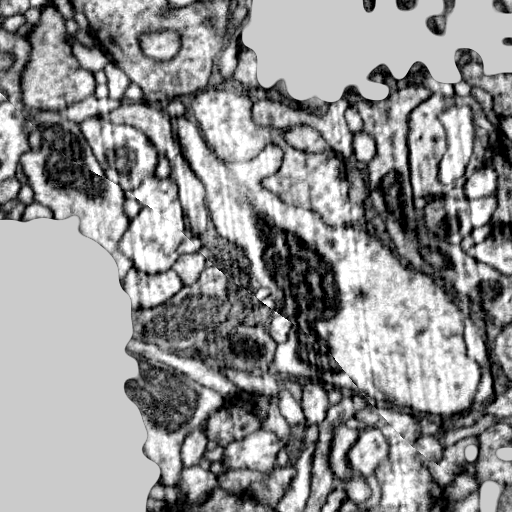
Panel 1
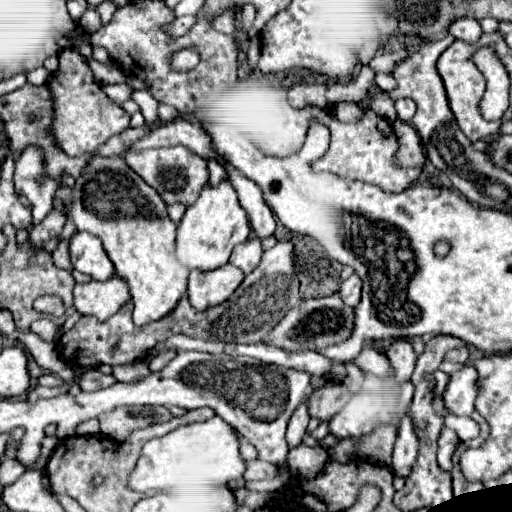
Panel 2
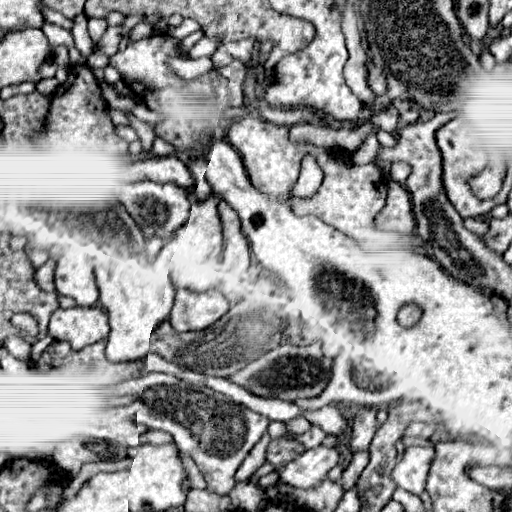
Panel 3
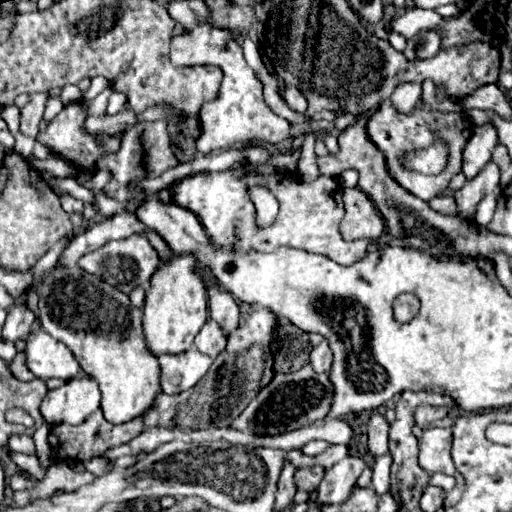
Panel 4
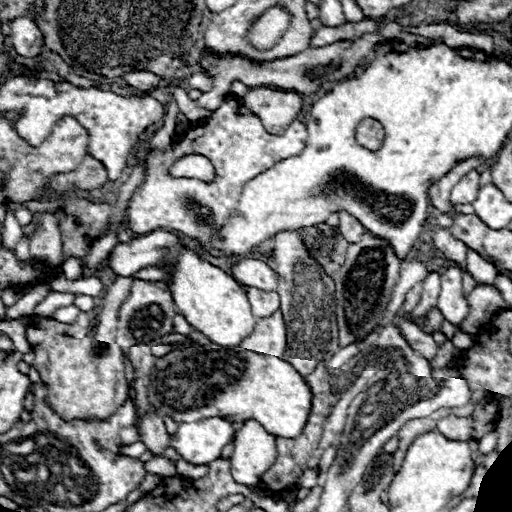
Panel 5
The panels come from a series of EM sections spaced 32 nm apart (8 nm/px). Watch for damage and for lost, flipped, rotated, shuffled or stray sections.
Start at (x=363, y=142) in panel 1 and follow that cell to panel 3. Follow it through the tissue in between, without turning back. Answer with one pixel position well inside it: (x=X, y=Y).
(x=401, y=172)

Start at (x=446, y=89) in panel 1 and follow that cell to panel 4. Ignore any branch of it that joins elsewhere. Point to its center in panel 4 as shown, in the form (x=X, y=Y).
(x=406, y=97)

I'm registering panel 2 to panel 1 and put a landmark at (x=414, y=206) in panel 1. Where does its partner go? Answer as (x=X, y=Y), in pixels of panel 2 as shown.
(x=470, y=150)

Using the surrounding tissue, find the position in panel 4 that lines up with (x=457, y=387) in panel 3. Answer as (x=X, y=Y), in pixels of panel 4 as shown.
(x=474, y=358)

